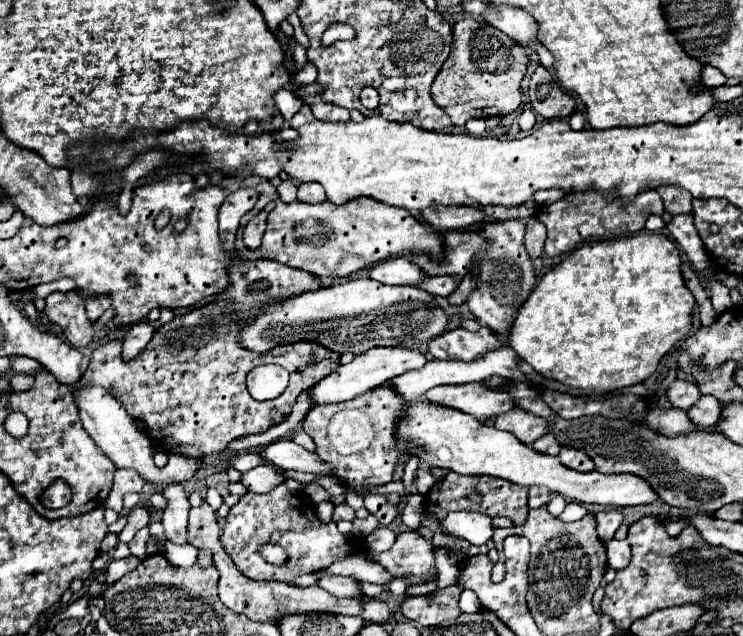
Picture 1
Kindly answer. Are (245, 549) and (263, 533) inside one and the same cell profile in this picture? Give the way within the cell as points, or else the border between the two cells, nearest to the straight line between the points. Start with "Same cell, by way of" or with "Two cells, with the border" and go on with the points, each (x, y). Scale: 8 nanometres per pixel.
Same cell, by way of (253, 542)

